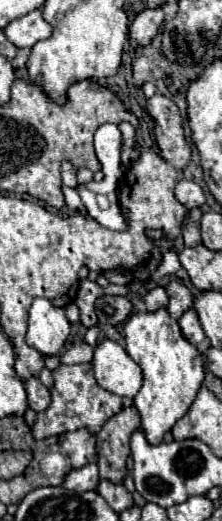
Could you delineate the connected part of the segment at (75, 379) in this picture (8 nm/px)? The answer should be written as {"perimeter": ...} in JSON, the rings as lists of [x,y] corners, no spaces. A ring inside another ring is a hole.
{"perimeter":[[[90,363],[60,365],[52,371],[52,377],[54,377],[52,401],[50,401],[48,409],[44,409],[36,415],[36,421],[32,427],[34,439],[46,439],[46,437],[60,435],[66,431],[76,431],[80,427],[86,427],[92,433],[98,433],[102,429],[102,425],[106,423],[106,419],[116,415],[122,407],[120,395],[114,395],[96,383]]]}

